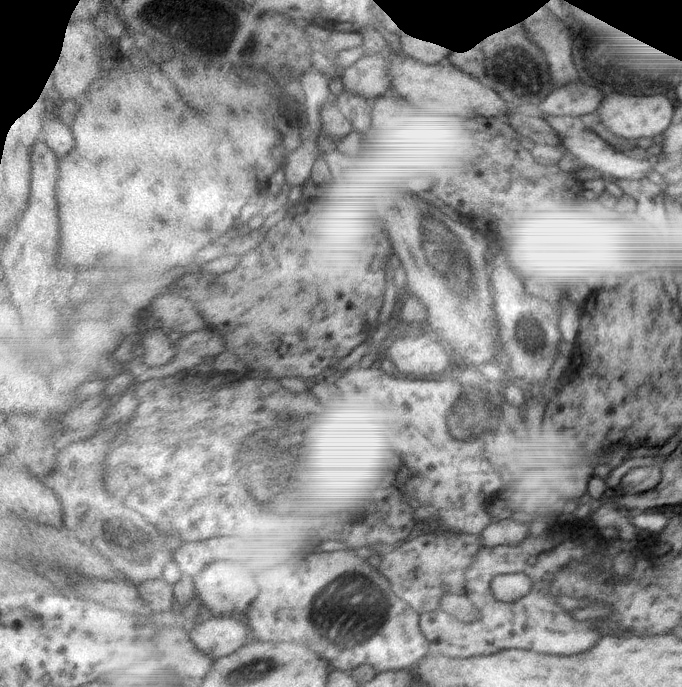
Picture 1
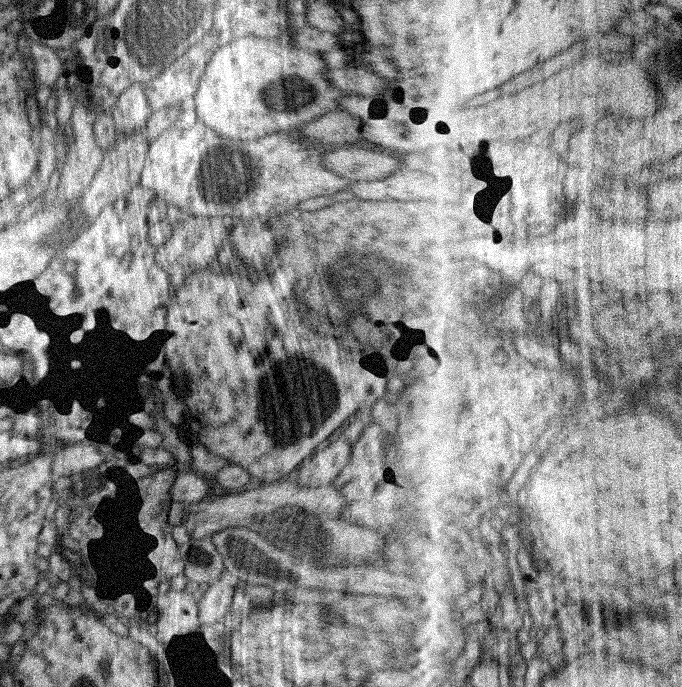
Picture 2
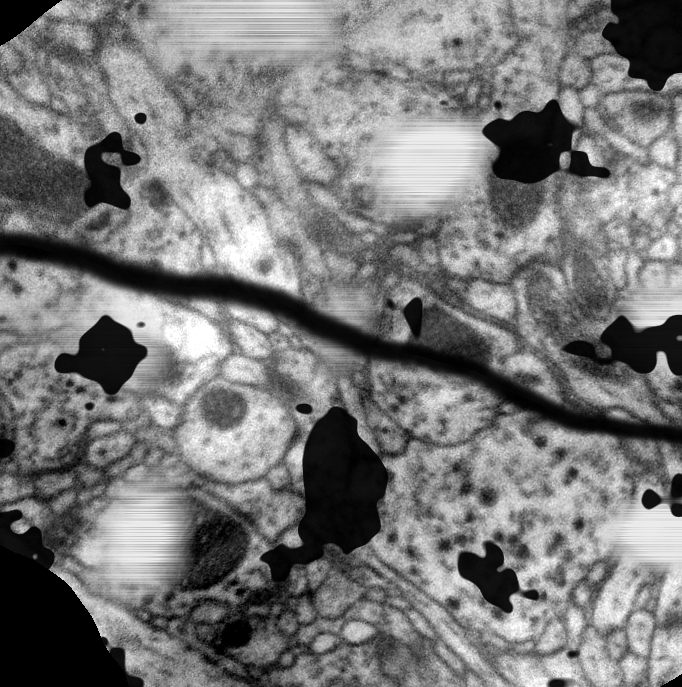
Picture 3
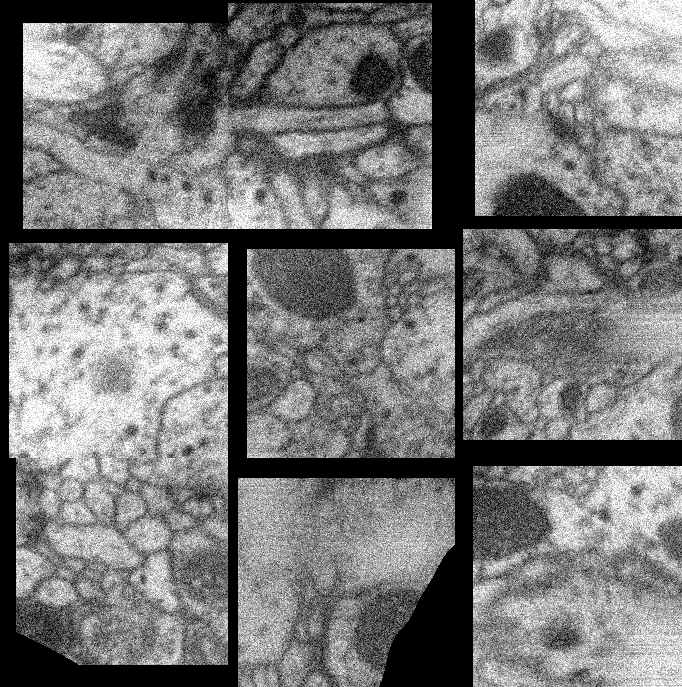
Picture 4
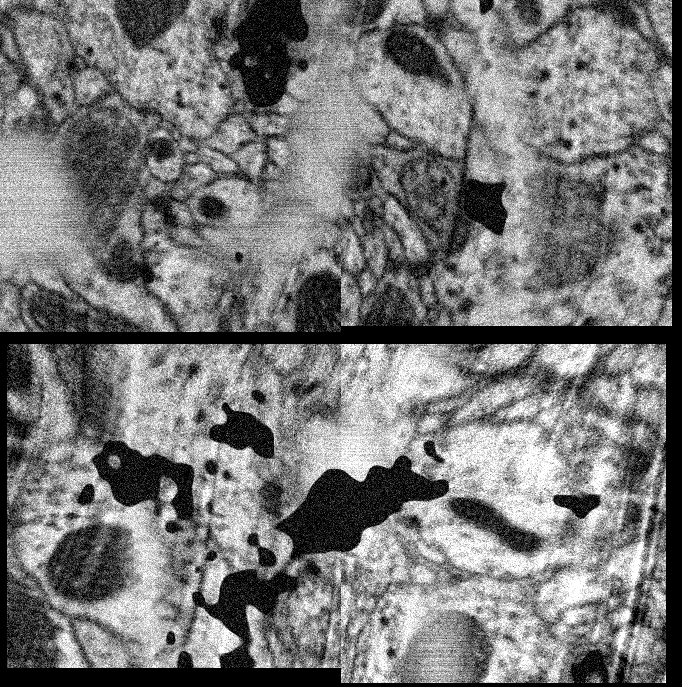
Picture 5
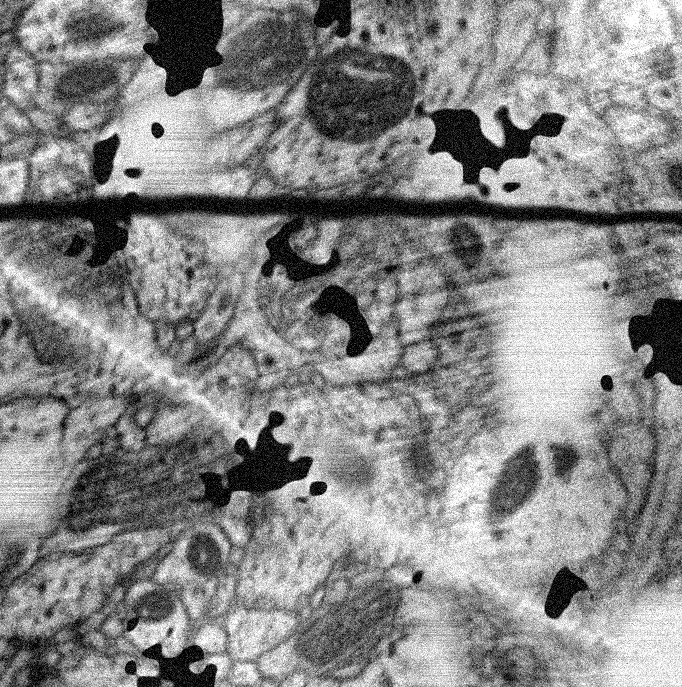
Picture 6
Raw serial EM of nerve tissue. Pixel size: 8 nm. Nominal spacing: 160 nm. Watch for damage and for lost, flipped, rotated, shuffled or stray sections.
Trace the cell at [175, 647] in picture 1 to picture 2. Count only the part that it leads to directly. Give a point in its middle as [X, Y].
[361, 82]

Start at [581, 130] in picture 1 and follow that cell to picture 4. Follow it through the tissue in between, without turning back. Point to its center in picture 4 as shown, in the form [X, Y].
[156, 582]

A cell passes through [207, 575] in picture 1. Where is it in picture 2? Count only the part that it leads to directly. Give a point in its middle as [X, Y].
[362, 164]

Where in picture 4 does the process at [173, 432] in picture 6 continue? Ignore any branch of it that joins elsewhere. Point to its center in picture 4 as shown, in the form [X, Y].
[575, 275]

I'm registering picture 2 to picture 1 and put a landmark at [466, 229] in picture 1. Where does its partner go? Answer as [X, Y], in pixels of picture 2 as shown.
[308, 582]

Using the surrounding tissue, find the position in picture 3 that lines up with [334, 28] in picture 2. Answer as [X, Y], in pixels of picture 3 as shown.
[116, 431]

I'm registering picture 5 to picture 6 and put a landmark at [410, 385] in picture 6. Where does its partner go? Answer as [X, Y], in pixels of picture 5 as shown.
[378, 574]

